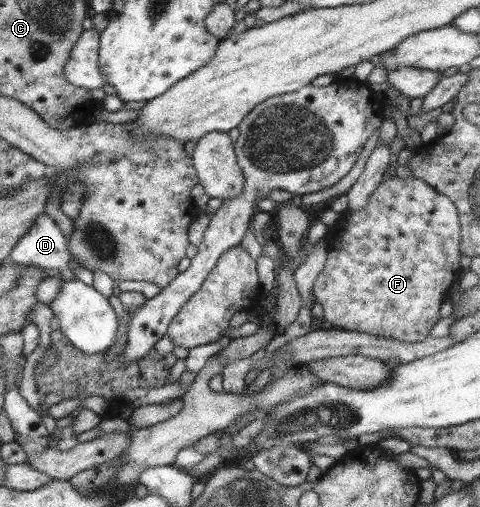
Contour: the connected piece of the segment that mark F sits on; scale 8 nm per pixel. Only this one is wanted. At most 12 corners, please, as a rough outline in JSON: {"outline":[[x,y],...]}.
{"outline":[[393,176],[326,236],[333,329],[406,343],[463,278],[458,208]]}

